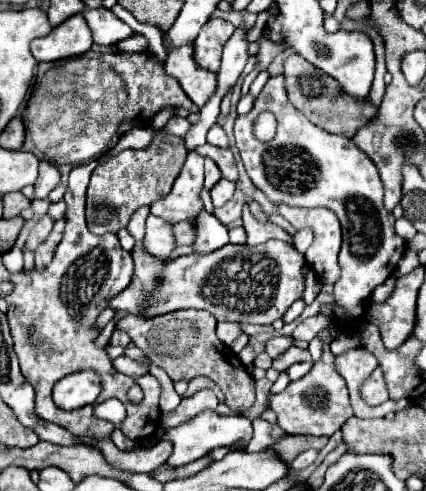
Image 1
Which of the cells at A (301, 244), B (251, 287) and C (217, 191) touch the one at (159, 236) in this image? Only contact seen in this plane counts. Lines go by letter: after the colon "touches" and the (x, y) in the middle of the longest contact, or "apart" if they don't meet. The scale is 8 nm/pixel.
A: apart
B: touches (144, 246)
C: apart

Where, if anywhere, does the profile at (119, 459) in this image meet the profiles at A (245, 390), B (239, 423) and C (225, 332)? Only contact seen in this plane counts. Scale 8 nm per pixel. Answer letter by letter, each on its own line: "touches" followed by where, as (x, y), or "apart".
A: apart
B: touches (172, 445)
C: apart

